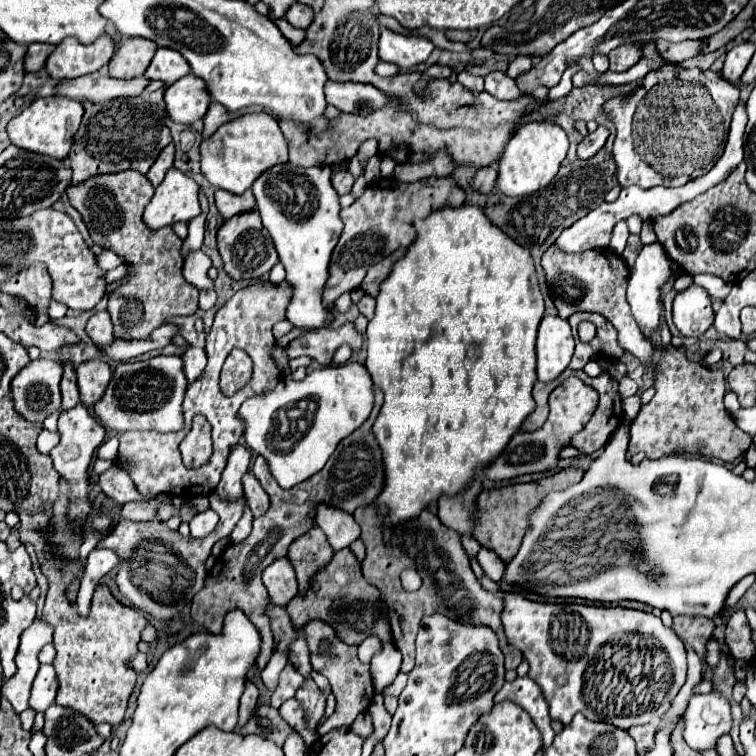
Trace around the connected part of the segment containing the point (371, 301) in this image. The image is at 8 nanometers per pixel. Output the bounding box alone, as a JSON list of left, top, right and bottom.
[357,295,375,319]

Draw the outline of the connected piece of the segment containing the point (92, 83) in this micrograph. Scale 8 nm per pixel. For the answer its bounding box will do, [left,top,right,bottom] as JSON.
[55,73,149,103]

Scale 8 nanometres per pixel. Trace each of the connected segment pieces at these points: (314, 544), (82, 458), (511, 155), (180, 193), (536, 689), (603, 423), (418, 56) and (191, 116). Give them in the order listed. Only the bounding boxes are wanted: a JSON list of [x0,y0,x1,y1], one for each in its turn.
[[287,527,333,593],[51,403,105,523],[497,121,569,195],[143,167,201,229],[495,677,555,747],[571,371,623,455],[379,29,435,69],[165,73,211,125]]

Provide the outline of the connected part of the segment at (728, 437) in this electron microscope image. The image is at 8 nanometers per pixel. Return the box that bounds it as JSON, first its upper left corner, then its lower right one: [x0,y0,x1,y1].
[629,345,751,465]

